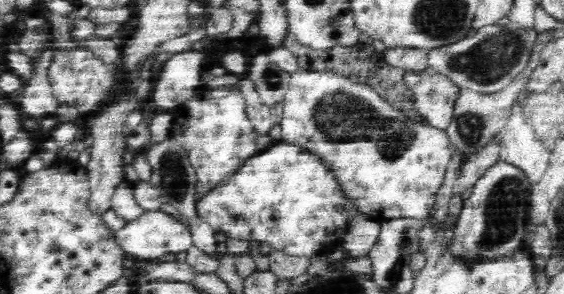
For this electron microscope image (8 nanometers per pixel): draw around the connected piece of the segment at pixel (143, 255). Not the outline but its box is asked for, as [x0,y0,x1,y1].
[114,211,193,260]

